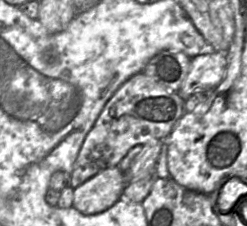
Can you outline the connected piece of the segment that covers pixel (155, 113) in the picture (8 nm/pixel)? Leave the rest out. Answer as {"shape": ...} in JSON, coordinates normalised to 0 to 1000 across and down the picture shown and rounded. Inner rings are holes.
{"shape":[[[579,319],[530,336],[429,451],[348,597],[283,770],[279,827],[308,832],[405,757],[478,735],[551,642],[676,615],[745,500],[745,442],[717,403],[684,403]]]}

